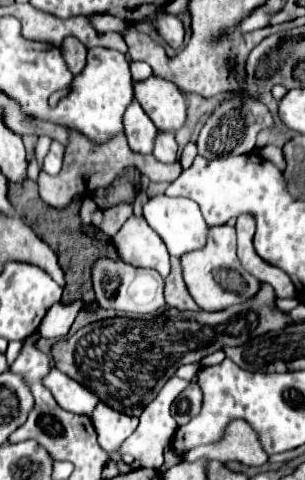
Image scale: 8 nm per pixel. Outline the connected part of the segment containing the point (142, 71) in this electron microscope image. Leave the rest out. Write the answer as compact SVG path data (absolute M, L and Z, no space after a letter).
M131 60L131 74L133 74L133 80L135 82L145 80L152 75L151 67L140 61Z

